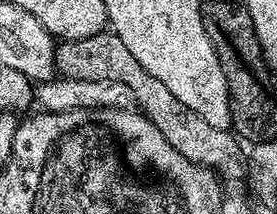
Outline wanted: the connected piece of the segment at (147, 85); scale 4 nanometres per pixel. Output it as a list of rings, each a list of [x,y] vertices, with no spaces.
[[[104,29],[93,37],[60,42],[55,49],[55,65],[68,79],[121,81],[121,85],[125,85],[129,93],[133,93],[134,106],[151,119],[157,129],[161,129],[161,137],[165,137],[165,141],[169,141],[169,145],[173,145],[177,153],[181,153],[189,161],[209,168],[219,177],[242,177],[243,167],[245,171],[245,155],[244,152],[243,155],[239,152],[240,140],[230,130],[222,131],[209,125],[209,121],[193,113],[189,105],[181,105],[181,101],[177,101],[177,97],[173,97],[173,93],[169,93],[169,89],[165,89],[165,85],[161,85],[161,81],[157,81],[153,73],[141,69],[141,61],[137,61],[137,57],[133,57],[133,53],[125,49],[125,41],[121,41],[121,37],[117,37],[110,30]]]

